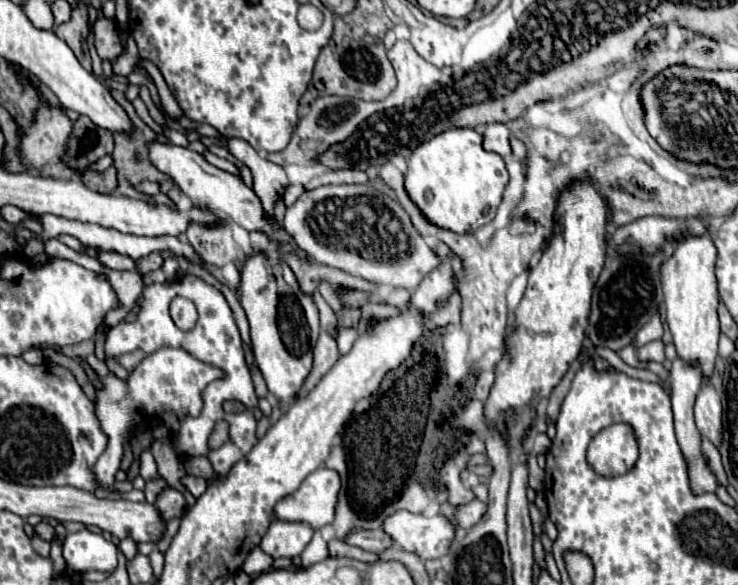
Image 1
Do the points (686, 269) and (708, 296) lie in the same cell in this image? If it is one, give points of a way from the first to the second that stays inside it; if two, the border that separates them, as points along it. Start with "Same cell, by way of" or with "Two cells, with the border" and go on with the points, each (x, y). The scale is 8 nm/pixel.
Same cell, by way of (691, 287)

